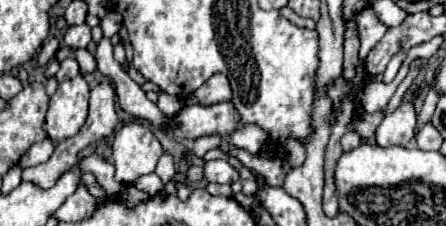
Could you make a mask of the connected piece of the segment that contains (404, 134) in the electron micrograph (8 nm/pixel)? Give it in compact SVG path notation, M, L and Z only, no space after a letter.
M403 101L393 113L387 113L375 131L379 147L407 147L415 137L415 105L413 101Z

